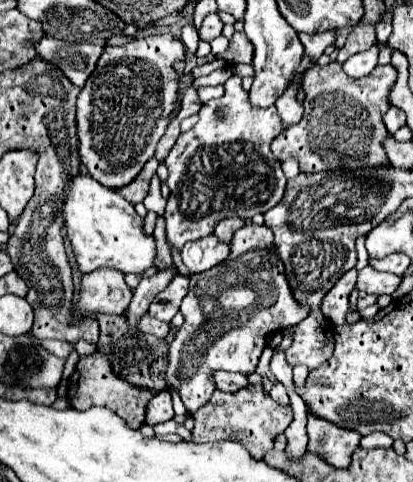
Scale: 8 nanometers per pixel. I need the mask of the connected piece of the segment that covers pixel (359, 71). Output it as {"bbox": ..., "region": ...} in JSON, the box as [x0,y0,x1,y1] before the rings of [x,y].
{"bbox":[343,49,377,77],"region":[[[367,49],[359,55],[353,55],[351,59],[347,59],[347,63],[343,65],[345,73],[349,77],[365,77],[369,75],[373,69],[377,67],[377,49]]]}

